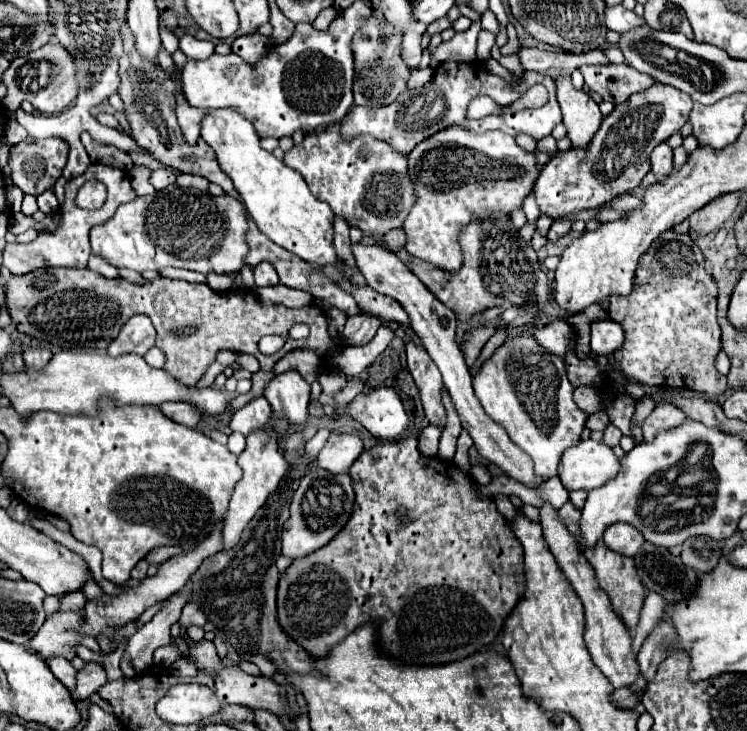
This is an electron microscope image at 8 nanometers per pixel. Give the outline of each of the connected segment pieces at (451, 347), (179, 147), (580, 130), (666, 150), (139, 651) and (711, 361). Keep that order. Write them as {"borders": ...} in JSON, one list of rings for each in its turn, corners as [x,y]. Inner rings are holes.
{"borders":[[[[351,243],[351,253],[353,253],[353,257],[357,261],[357,267],[361,269],[367,285],[373,287],[375,291],[383,293],[383,295],[389,295],[389,297],[397,299],[405,307],[405,311],[409,313],[413,331],[423,341],[425,351],[429,353],[429,357],[439,367],[439,371],[443,375],[443,383],[445,383],[445,387],[451,395],[451,401],[457,409],[457,415],[461,419],[461,425],[463,425],[463,429],[469,431],[479,455],[483,455],[487,461],[501,467],[509,477],[513,477],[521,483],[533,483],[533,475],[535,475],[533,473],[533,461],[507,437],[507,433],[495,421],[491,421],[485,415],[483,407],[479,405],[477,397],[473,395],[469,369],[465,365],[461,349],[455,343],[457,321],[455,321],[453,311],[443,307],[437,301],[437,297],[417,279],[417,275],[413,275],[391,251],[381,249],[381,247],[373,247],[373,245],[363,245],[363,243]]],[[[127,25],[121,27],[121,33],[125,37],[125,55],[121,57],[121,67],[119,67],[119,77],[121,77],[121,87],[119,87],[119,95],[125,103],[125,115],[127,121],[131,125],[131,137],[137,141],[137,145],[145,147],[147,151],[153,153],[153,157],[163,163],[163,165],[171,165],[183,173],[193,173],[193,175],[201,175],[205,179],[209,179],[211,183],[217,183],[223,187],[223,191],[227,195],[233,195],[239,199],[239,193],[235,191],[231,179],[219,169],[219,163],[215,159],[215,153],[211,151],[211,147],[207,147],[207,143],[203,143],[203,139],[197,141],[195,147],[189,147],[179,131],[177,125],[177,117],[175,117],[175,85],[173,85],[173,77],[169,73],[165,73],[159,65],[153,67],[153,63],[145,63],[139,53],[133,47],[133,33],[129,31]],[[183,155],[191,155],[195,157],[193,161],[183,161]]],[[[557,79],[557,101],[563,111],[563,125],[567,127],[567,137],[571,139],[573,149],[585,149],[593,141],[593,135],[597,133],[597,127],[603,123],[603,115],[599,111],[599,105],[585,93],[577,91],[571,85],[571,79]]],[[[667,143],[657,145],[657,149],[655,149],[653,155],[651,155],[651,169],[649,169],[649,173],[651,173],[651,175],[661,175],[661,179],[667,177],[667,175],[673,171],[671,159],[673,159],[671,147],[669,147]]],[[[185,585],[179,593],[169,597],[165,607],[147,625],[143,625],[135,635],[129,637],[125,655],[129,657],[129,661],[137,673],[153,666],[153,651],[157,647],[171,643],[169,629],[173,623],[177,623],[183,605],[187,603],[185,601],[187,595],[189,595],[189,587]]],[[[665,231],[653,247],[641,257],[635,285],[629,297],[611,299],[611,319],[625,331],[625,343],[613,353],[613,359],[621,375],[645,387],[671,387],[693,389],[709,395],[719,395],[727,389],[727,377],[715,369],[715,357],[721,351],[721,329],[717,323],[717,287],[713,277],[705,271],[705,259],[701,249],[685,233]]]]}

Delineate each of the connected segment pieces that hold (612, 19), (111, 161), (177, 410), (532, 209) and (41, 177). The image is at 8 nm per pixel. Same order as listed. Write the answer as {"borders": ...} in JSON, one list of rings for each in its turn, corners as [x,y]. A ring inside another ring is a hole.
{"borders":[[[[623,5],[607,7],[605,17],[607,17],[607,27],[611,31],[619,33],[619,35],[623,35],[625,31],[631,31],[631,29],[637,29],[637,27],[645,25],[643,17],[635,15],[635,11],[627,11]]],[[[81,133],[81,143],[87,147],[87,153],[91,155],[93,161],[101,161],[101,163],[107,163],[107,165],[113,165],[119,169],[127,169],[127,171],[133,167],[129,153],[119,151],[113,145],[99,145],[91,139],[89,133]]],[[[161,403],[159,409],[175,423],[181,423],[187,427],[195,427],[201,417],[201,413],[193,405],[187,405],[187,403]]],[[[529,195],[529,197],[527,197],[527,201],[525,201],[525,207],[523,207],[523,211],[525,211],[527,223],[535,223],[535,221],[539,219],[539,207],[537,207],[537,203],[535,203],[533,195]]],[[[41,139],[33,143],[17,143],[11,147],[13,183],[31,195],[51,189],[67,163],[69,145],[63,139]]]]}

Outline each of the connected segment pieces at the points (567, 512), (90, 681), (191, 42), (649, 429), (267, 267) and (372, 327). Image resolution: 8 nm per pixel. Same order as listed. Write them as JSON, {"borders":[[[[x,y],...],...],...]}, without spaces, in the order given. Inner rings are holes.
{"borders":[[[[565,503],[565,505],[559,509],[559,519],[563,521],[563,525],[565,525],[573,535],[579,534],[580,518],[581,511],[575,509],[571,503]]],[[[87,663],[81,671],[77,671],[77,683],[71,691],[73,699],[89,699],[95,691],[99,691],[101,685],[105,685],[105,669],[97,663]]],[[[184,35],[179,39],[179,49],[185,53],[189,59],[207,59],[209,55],[215,53],[215,45],[211,41],[201,41],[191,35]]],[[[661,403],[643,421],[643,437],[645,437],[645,441],[651,441],[659,431],[673,429],[673,427],[683,425],[687,421],[689,421],[689,417],[677,405],[673,405],[673,403]]],[[[267,261],[259,263],[257,267],[253,267],[253,277],[255,277],[255,285],[257,287],[267,287],[267,285],[277,285],[279,283],[277,271]]],[[[363,313],[353,315],[345,323],[345,331],[343,331],[345,343],[347,345],[367,345],[375,337],[379,327],[381,327],[381,321],[377,317],[363,315]]]]}

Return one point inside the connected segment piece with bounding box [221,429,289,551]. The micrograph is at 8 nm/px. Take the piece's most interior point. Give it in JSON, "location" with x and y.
{"location":[263,466]}

